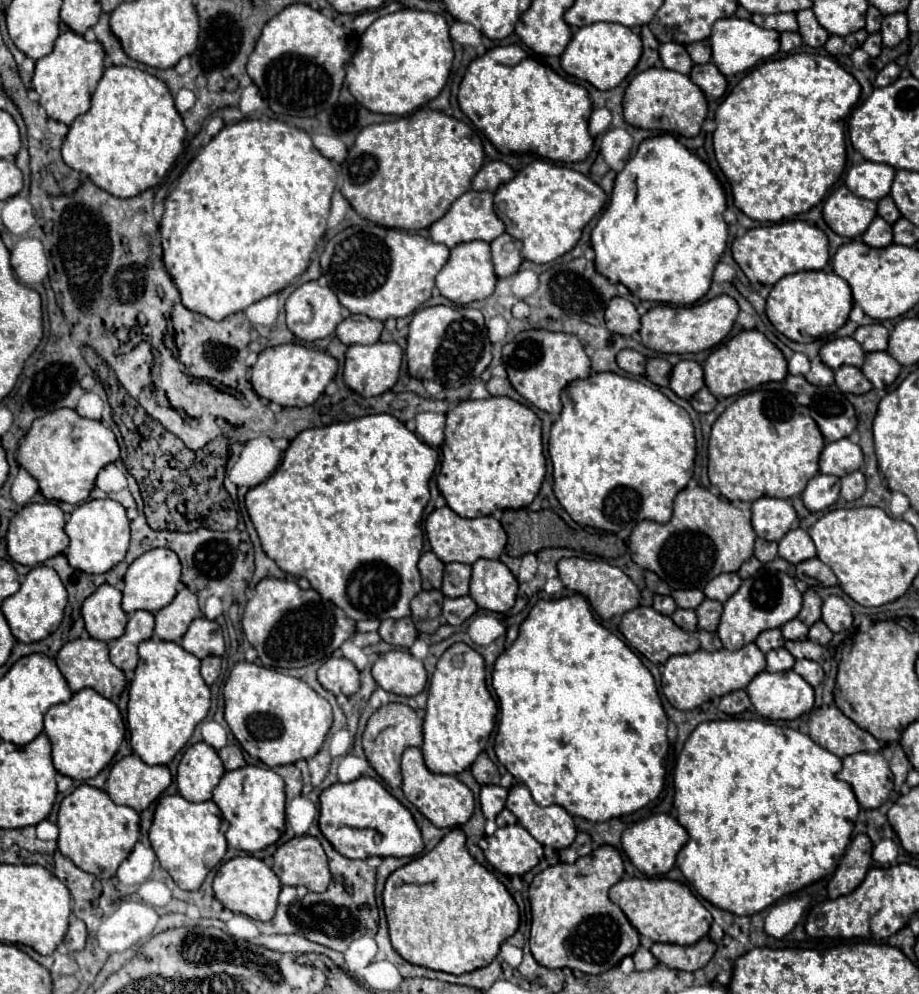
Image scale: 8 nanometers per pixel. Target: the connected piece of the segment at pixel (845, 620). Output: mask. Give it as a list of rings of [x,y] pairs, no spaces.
[[[832,595],[824,601],[822,621],[830,627],[832,633],[840,633],[852,625],[852,611],[838,595]]]

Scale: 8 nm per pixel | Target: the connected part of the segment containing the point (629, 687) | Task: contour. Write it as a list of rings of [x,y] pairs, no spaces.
[[[582,595],[562,597],[556,601],[538,601],[532,607],[528,617],[520,625],[518,639],[496,659],[494,673],[492,673],[492,687],[500,699],[500,725],[498,725],[498,733],[494,739],[496,757],[518,781],[522,781],[530,789],[530,793],[538,805],[544,805],[544,807],[560,805],[566,811],[570,811],[570,815],[578,815],[588,821],[608,821],[612,817],[622,817],[622,815],[634,813],[660,795],[660,791],[664,787],[664,775],[666,775],[666,771],[662,767],[662,757],[668,751],[668,737],[666,737],[668,717],[662,709],[662,701],[656,691],[654,677],[644,667],[644,663],[638,659],[638,655],[632,653],[622,639],[618,639],[614,633],[606,631],[594,619],[588,601]]]

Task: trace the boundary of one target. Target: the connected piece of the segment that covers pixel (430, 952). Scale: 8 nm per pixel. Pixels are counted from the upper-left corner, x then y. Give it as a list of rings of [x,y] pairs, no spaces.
[[[460,829],[446,833],[430,855],[438,859],[438,875],[434,875],[430,883],[414,883],[414,887],[434,887],[434,883],[438,883],[438,887],[446,887],[446,891],[454,895],[454,903],[458,903],[458,915],[462,915],[462,919],[458,919],[450,931],[402,931],[402,927],[410,927],[410,915],[402,915],[402,903],[398,903],[398,895],[394,895],[394,891],[398,891],[398,887],[410,887],[410,883],[394,883],[394,879],[388,879],[384,887],[384,911],[392,947],[412,965],[452,975],[486,967],[498,955],[500,945],[516,933],[520,923],[518,905],[496,875],[468,853],[466,835]]]

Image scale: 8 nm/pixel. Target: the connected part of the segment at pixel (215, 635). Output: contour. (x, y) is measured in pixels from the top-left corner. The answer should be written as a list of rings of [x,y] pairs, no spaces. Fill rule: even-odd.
[[[198,617],[190,623],[186,635],[180,639],[180,645],[198,659],[208,655],[222,655],[226,649],[222,627],[206,617]]]

